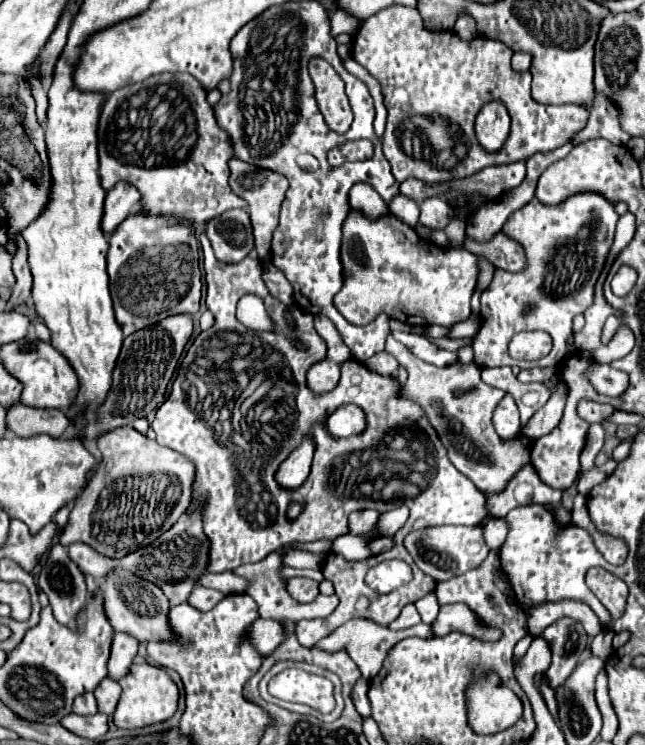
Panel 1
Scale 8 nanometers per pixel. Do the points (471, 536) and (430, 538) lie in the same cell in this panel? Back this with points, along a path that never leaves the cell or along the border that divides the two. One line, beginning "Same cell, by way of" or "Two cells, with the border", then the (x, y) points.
Same cell, by way of (464, 539)

